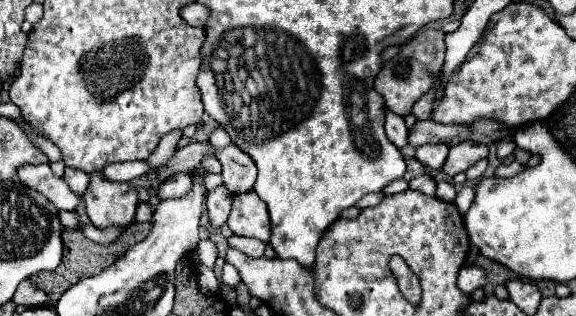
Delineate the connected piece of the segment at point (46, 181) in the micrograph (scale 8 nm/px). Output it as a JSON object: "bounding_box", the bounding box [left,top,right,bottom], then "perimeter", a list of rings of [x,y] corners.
{"bounding_box":[17,165,81,211],"perimeter":[[[25,165],[25,167],[19,169],[17,177],[19,177],[21,183],[25,183],[25,185],[37,189],[39,193],[43,193],[61,211],[75,211],[79,201],[81,201],[81,197],[77,193],[73,193],[61,177],[53,175],[49,165],[39,165],[39,167]]]}

